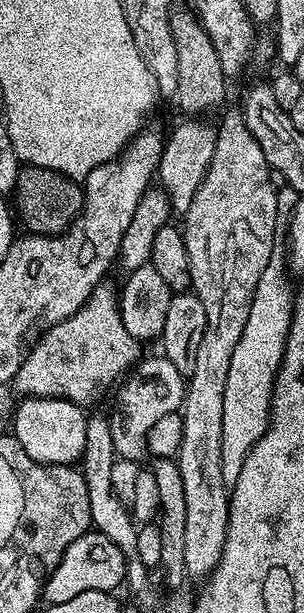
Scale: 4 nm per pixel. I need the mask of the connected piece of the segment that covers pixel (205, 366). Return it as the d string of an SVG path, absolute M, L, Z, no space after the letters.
M244 114L229 115L217 127L215 157L211 157L207 177L199 193L195 193L191 209L183 217L191 291L199 297L199 301L203 301L209 322L209 328L203 337L203 345L199 349L199 358L195 361L195 369L187 379L183 410L180 412L183 421L183 441L180 451L175 456L178 469L182 473L187 501L184 560L190 580L201 578L204 580L217 570L217 562L225 544L231 491L223 473L223 392L227 386L231 353L235 345L239 345L239 337L243 337L243 325L247 325L247 313L251 313L251 299L255 297L255 285L259 285L259 277L263 277L267 261L271 261L271 257L275 254L273 238L279 234L278 188L273 187L273 179L275 180L274 172L269 166L267 157L263 157L263 149L259 149L259 143L249 131Z

